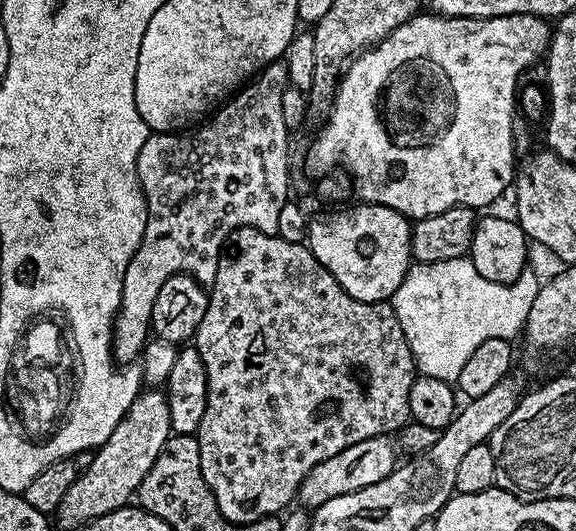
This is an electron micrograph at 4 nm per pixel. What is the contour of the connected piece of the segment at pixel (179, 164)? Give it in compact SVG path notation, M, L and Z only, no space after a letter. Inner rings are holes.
M276 60L266 66L253 80L237 90L205 123L199 124L189 131L179 131L177 133L151 132L150 138L144 143L144 147L140 147L138 178L140 179L140 187L146 196L146 226L144 227L144 235L142 236L140 247L134 252L132 259L128 263L128 267L124 271L122 301L118 304L118 316L114 318L113 356L119 362L133 362L141 354L148 340L147 334L151 332L150 316L152 315L152 307L156 303L156 295L160 295L160 287L164 287L164 283L168 283L168 279L172 279L172 275L186 273L188 276L196 278L201 285L209 287L214 284L214 280L216 279L218 258L222 256L222 246L226 244L226 239L230 234L236 232L237 229L258 229L262 233L276 234L280 209L284 207L288 198L291 196L289 193L290 138L292 137L284 125L283 104L281 103L281 95L287 86L285 60Z

